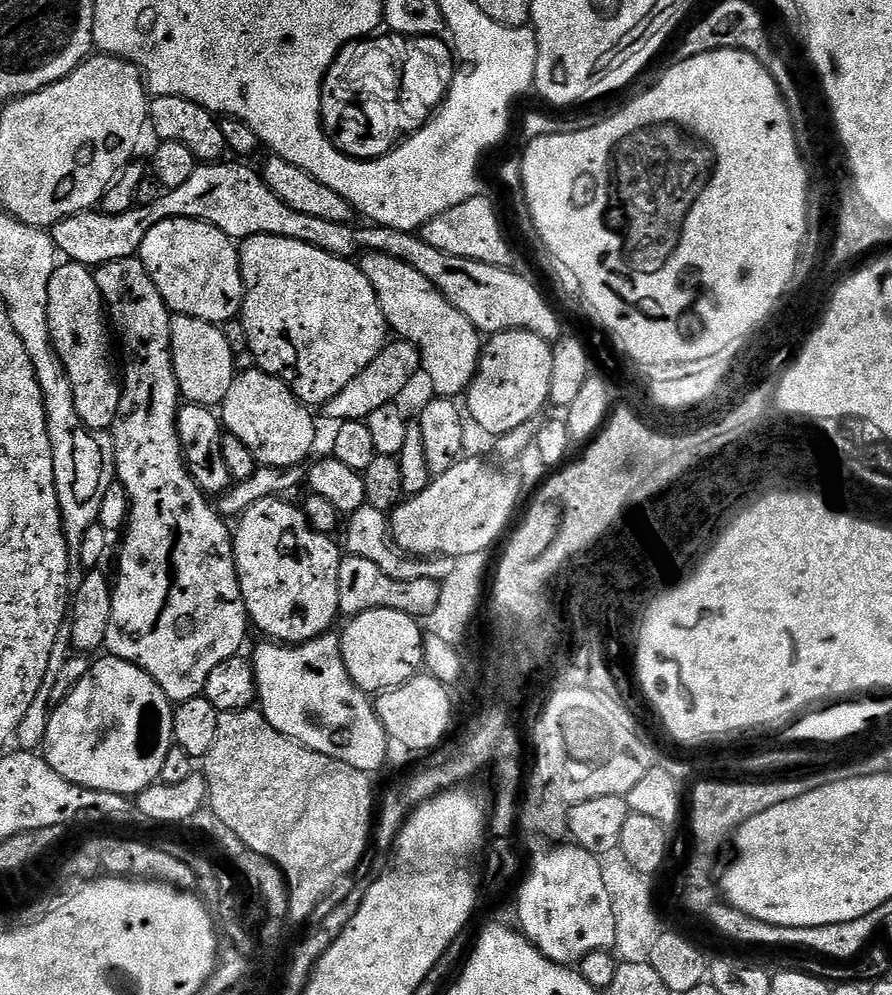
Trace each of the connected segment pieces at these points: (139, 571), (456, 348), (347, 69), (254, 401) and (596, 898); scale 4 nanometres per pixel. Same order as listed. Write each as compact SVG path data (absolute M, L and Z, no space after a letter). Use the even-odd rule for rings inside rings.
M139 255L131 256L130 258L118 258L118 262L106 262L95 269L94 275L98 290L101 292L101 298L104 301L111 331L118 341L119 351L120 348L124 351L120 405L118 406L118 414L114 418L110 429L110 447L114 461L115 479L118 484L124 487L124 492L128 495L124 495L128 507L127 523L122 532L124 545L120 548L120 569L116 572L116 580L114 576L112 605L110 606L110 626L106 630L104 648L107 655L116 656L120 660L125 660L134 666L138 666L164 691L168 700L181 704L203 693L206 686L206 678L210 678L210 670L214 670L214 666L218 666L218 662L226 662L230 658L241 655L242 649L240 647L243 646L248 632L250 633L246 602L242 598L240 579L236 573L236 555L232 549L233 533L230 528L224 525L227 524L225 517L220 515L219 511L214 507L213 501L195 484L195 479L191 476L185 463L184 451L180 448L180 443L178 442L176 413L180 411L182 397L174 374L174 366L172 365L173 313L169 312L167 306L165 306L162 294L158 294L158 286L154 286L150 274L146 274L146 266L140 261Z
M366 252L359 257L358 267L362 270L362 274L366 274L366 278L370 278L370 286L374 286L374 294L378 298L389 329L401 341L411 343L419 352L420 367L423 372L430 374L435 395L440 398L456 398L459 397L459 392L460 395L467 393L468 385L471 384L480 361L482 336L466 318L466 314L459 312L433 284L426 282L426 278L418 274L418 270L406 266L406 262L386 258L386 254Z
M380 35L353 40L342 49L320 87L320 123L324 135L339 152L361 162L388 155L397 143L396 135L402 125L399 105L402 52L391 35Z
M255 366L249 368L249 372L244 372L244 370L237 371L236 377L230 382L230 390L226 390L226 398L224 399L224 403L219 405L218 408L218 415L222 421L223 427L226 429L227 435L238 438L238 442L242 442L242 446L246 446L246 450L250 450L252 459L257 465L266 468L289 468L295 464L303 465L305 463L304 459L311 454L312 447L316 444L316 420L312 417L313 409L309 407L309 405L303 404L303 402L301 402L301 400L298 399L292 391L290 391L288 385L283 384L277 376L266 374Z
M572 842L549 847L549 852L540 852L528 868L528 877L520 884L514 909L517 912L519 931L533 944L544 960L565 966L579 965L586 954L607 952L615 946L613 907L602 880L600 861L584 848Z

